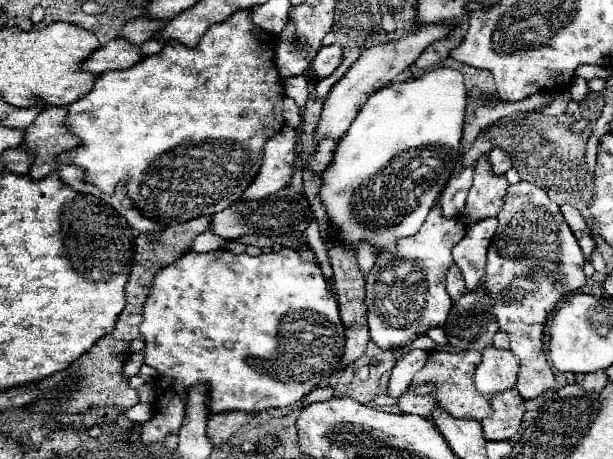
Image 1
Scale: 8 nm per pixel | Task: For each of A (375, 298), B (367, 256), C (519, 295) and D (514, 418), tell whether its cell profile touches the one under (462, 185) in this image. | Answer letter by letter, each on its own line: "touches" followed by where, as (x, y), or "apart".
A: touches (446, 215)
B: apart
C: apart
D: apart

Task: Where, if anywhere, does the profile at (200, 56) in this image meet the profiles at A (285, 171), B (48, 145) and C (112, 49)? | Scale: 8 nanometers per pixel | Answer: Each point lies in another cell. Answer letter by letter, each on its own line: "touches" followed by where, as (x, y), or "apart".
A: touches (261, 162)
B: touches (75, 135)
C: touches (122, 69)

